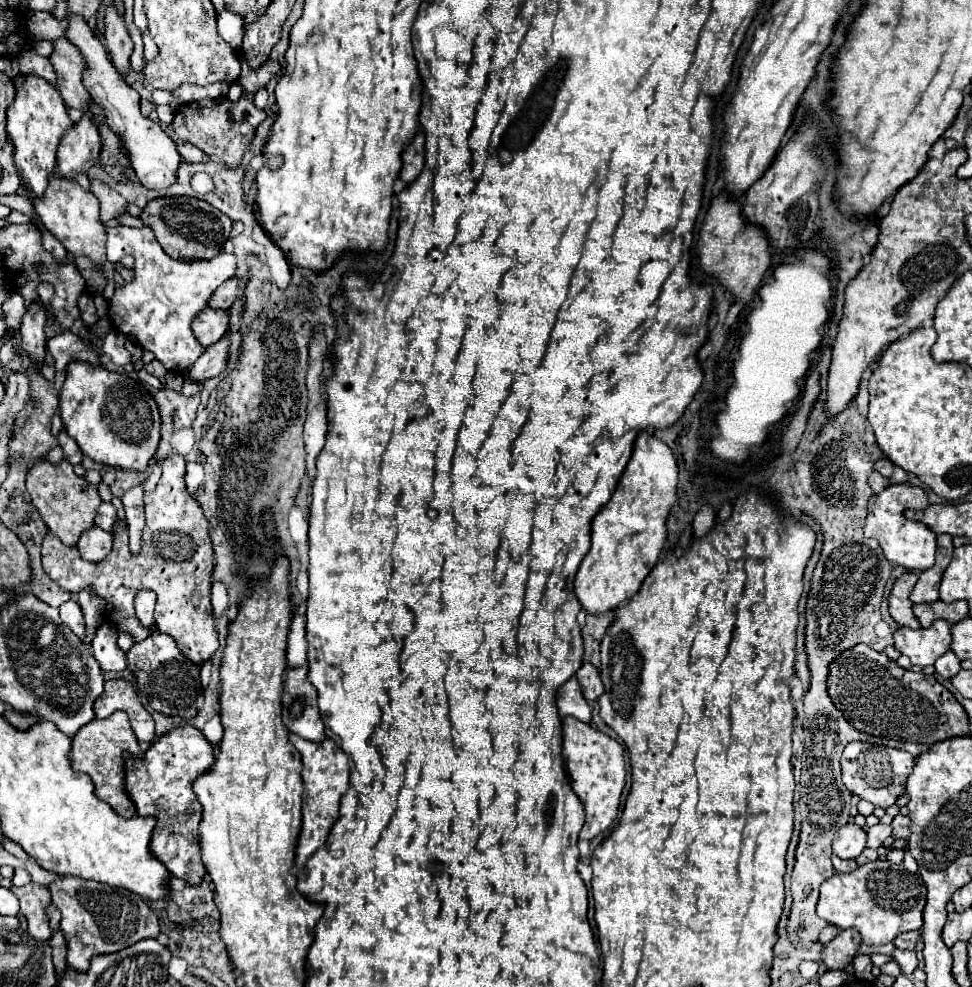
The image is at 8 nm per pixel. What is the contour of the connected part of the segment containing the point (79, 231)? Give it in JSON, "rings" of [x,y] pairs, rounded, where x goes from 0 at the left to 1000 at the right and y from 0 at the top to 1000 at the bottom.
{"rings":[[[52,177],[52,185],[48,187],[48,194],[44,196],[44,202],[36,202],[28,189],[22,189],[24,198],[32,202],[34,212],[42,226],[65,246],[65,250],[75,256],[77,260],[92,260],[102,271],[110,264],[108,260],[108,230],[102,222],[102,206],[94,194],[87,194],[77,183],[61,181],[61,177]]]}

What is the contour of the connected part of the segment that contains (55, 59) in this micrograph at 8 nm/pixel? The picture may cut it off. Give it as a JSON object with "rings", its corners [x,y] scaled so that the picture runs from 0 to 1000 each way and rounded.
{"rings":[[[57,40],[50,62],[59,74],[57,88],[61,90],[69,108],[77,108],[77,110],[83,110],[85,114],[92,114],[90,104],[94,104],[94,96],[83,84],[87,62],[81,50],[73,46],[69,40]]]}

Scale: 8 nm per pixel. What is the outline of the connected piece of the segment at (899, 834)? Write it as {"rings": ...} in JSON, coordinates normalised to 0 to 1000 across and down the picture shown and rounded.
{"rings":[[[923,826],[919,830],[919,834],[917,834],[917,838],[919,838],[919,850],[933,850],[937,846],[935,836],[937,836],[937,830],[935,828]]]}

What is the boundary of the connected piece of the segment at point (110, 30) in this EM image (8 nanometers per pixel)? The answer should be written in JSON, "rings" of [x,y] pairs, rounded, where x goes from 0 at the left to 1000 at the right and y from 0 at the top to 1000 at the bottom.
{"rings":[[[110,7],[108,15],[108,42],[110,42],[110,52],[114,56],[114,64],[120,70],[122,76],[133,74],[133,56],[137,52],[137,44],[133,40],[133,33],[127,25],[127,15],[118,11],[118,7]]]}

